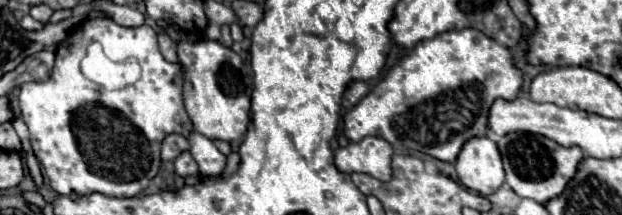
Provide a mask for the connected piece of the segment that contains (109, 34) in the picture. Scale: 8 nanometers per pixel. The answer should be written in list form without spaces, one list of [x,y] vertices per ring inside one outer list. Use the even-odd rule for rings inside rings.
[[[95,18],[81,22],[69,38],[55,52],[55,68],[51,78],[45,82],[27,82],[21,86],[19,106],[21,118],[31,132],[33,152],[49,178],[49,184],[59,194],[91,194],[101,192],[105,196],[129,198],[141,194],[149,182],[155,178],[161,166],[159,148],[167,134],[189,136],[193,124],[183,106],[183,76],[179,64],[167,62],[157,46],[157,32],[143,24],[137,28],[125,28],[115,24],[111,18]],[[91,42],[101,42],[103,50],[111,56],[135,56],[141,64],[139,82],[125,86],[121,90],[105,90],[99,84],[87,80],[81,72],[81,60]]]

